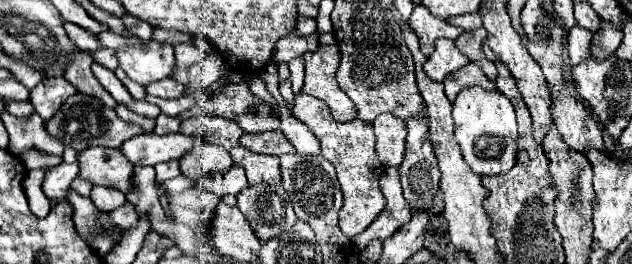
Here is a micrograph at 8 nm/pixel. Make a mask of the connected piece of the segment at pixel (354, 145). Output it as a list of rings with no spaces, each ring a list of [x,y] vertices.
[[[298,94],[294,100],[294,108],[292,114],[304,122],[314,136],[320,140],[322,144],[322,156],[334,164],[336,172],[338,172],[338,182],[342,186],[342,194],[344,194],[344,206],[340,210],[340,230],[346,236],[356,236],[360,234],[366,226],[372,224],[372,220],[382,212],[384,208],[384,196],[378,188],[378,180],[384,172],[382,162],[376,156],[374,150],[374,130],[372,124],[354,118],[352,122],[336,122],[330,114],[330,108],[326,102],[308,96],[308,94]]]

